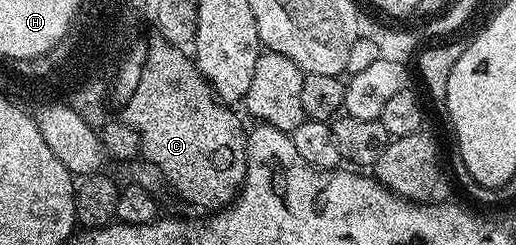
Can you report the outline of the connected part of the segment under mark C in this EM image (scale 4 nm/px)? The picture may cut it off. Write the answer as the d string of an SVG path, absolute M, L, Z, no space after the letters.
M157 40L157 43L148 47L148 53L143 59L145 67L141 70L141 86L137 86L133 90L133 95L129 98L129 103L125 106L125 115L123 121L131 128L137 130L139 140L141 141L140 153L145 156L146 160L169 181L169 186L185 201L190 202L193 206L202 206L202 211L216 212L224 210L234 198L241 192L241 186L245 183L245 144L247 141L246 127L241 127L241 122L216 98L214 87L211 85L208 78L202 74L196 61L182 47L169 45L164 40Z

